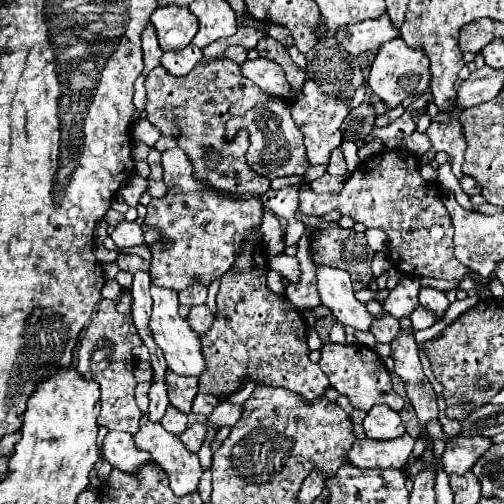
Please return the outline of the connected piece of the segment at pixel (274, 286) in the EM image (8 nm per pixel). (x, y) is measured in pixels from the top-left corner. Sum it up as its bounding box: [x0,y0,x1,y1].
[268,271,284,293]

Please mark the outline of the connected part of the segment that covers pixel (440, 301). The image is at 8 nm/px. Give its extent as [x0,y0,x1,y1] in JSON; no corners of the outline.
[420,289,448,321]

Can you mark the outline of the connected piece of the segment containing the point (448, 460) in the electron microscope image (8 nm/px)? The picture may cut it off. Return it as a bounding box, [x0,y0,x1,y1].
[434,437,492,475]

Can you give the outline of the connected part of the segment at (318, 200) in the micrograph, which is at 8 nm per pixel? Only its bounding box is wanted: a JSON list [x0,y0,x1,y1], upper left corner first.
[300,149,468,279]

